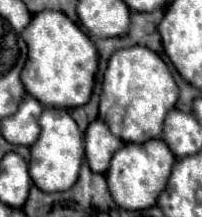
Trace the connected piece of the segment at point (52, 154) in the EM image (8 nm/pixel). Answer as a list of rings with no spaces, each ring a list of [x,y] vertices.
[[[55,107],[43,109],[43,115],[39,117],[39,127],[41,127],[41,135],[31,145],[29,175],[31,175],[33,183],[45,193],[67,191],[77,181],[79,167],[81,167],[81,161],[85,155],[83,133],[79,131],[77,123],[65,109],[55,109]]]

